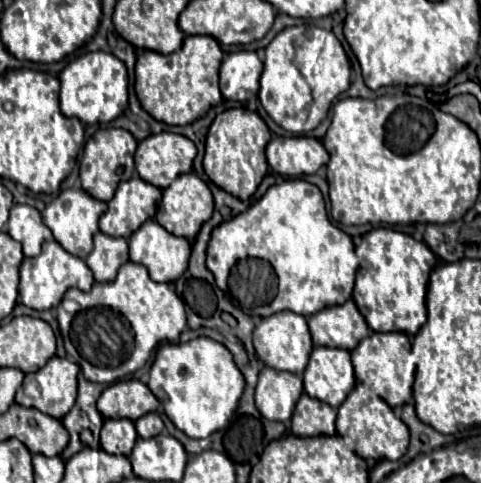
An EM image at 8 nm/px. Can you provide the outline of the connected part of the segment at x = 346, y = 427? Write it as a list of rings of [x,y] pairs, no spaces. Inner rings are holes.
[[[357,383],[355,389],[347,395],[337,411],[337,433],[353,439],[357,453],[363,459],[389,459],[397,461],[409,447],[409,429],[407,425],[393,413],[393,409],[367,385]]]

